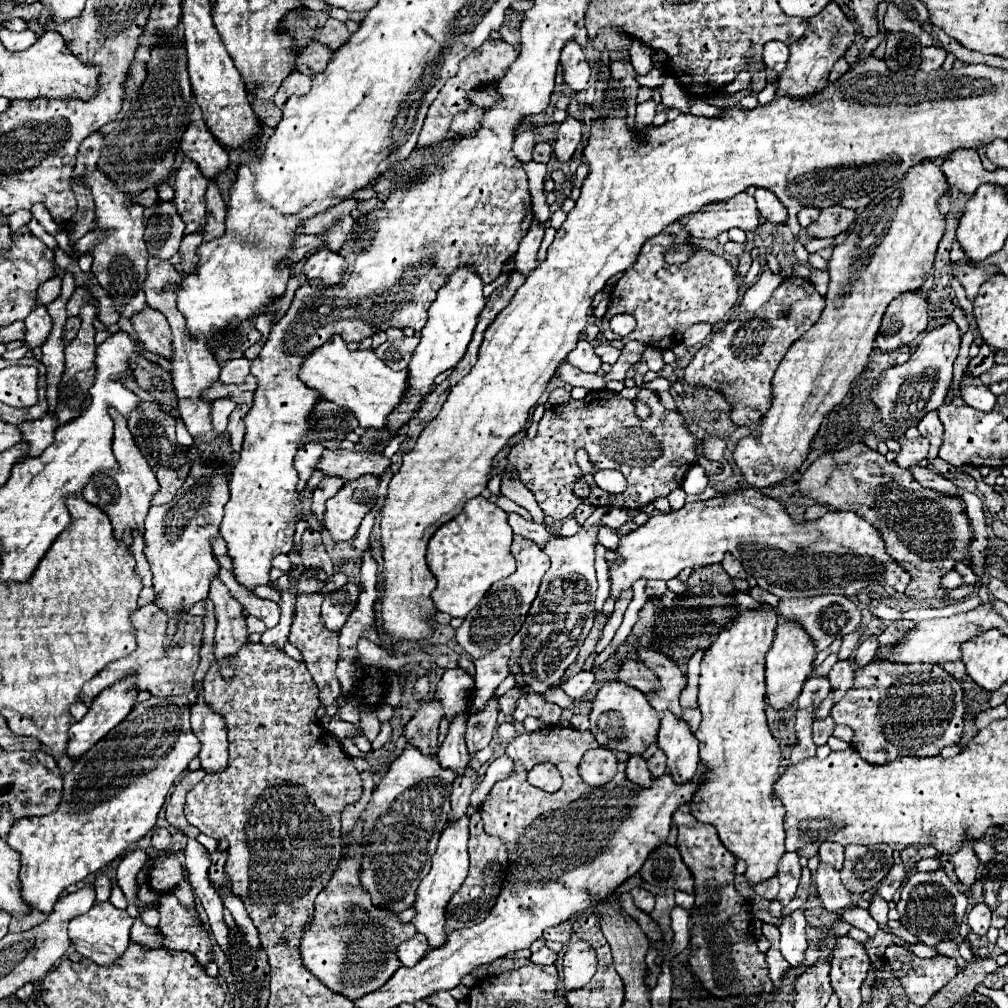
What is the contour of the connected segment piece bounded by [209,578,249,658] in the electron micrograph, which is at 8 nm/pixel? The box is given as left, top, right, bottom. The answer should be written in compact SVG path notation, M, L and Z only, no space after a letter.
M215 578L209 590L209 598L215 604L217 630L215 630L215 658L229 656L237 652L247 642L247 628L243 620L241 604L229 594L225 584Z

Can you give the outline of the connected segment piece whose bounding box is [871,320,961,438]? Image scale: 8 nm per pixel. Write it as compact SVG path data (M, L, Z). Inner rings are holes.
M947 320L943 326L925 332L917 350L903 366L889 368L877 380L877 388L871 392L871 400L881 410L881 418L893 438L903 436L907 428L917 426L927 412L939 408L945 402L953 382L953 362L959 354L959 344L961 334L957 324L953 320Z

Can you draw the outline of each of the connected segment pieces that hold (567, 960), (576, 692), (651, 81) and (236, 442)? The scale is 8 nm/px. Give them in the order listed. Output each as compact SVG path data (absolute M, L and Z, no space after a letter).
M573 942L563 956L563 974L565 974L565 990L583 988L595 974L597 958L595 950L587 942Z
M577 672L573 678L569 678L567 682L563 682L563 690L567 696L571 698L581 698L583 694L587 694L587 690L593 684L593 672Z
M653 68L649 74L645 74L645 76L637 76L637 80L639 80L639 84L641 84L641 86L657 88L657 86L661 86L661 84L663 84L663 80L665 80L665 72L663 72L663 70Z
M237 404L235 410L233 410L231 416L229 416L227 434L229 434L229 440L231 440L231 448L233 448L235 452L239 452L239 450L241 450L241 444L243 444L243 436L245 436L243 418L245 418L247 412L249 412L249 406L247 406L247 404Z

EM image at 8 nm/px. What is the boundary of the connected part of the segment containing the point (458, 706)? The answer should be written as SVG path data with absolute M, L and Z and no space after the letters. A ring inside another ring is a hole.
M447 668L441 682L437 684L435 696L443 702L445 706L445 716L453 720L455 714L459 714L465 704L471 700L471 692L474 689L473 676L465 672L463 668Z

